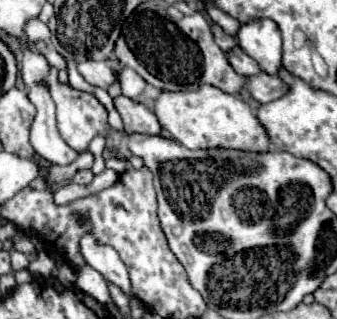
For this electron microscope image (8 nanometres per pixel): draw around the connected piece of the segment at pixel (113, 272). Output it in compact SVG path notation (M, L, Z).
M82 237L80 249L82 249L86 263L92 269L96 269L108 283L114 283L116 287L120 287L126 297L136 299L126 265L120 261L120 257L114 249L110 249L108 245L98 245L94 241L94 237Z

